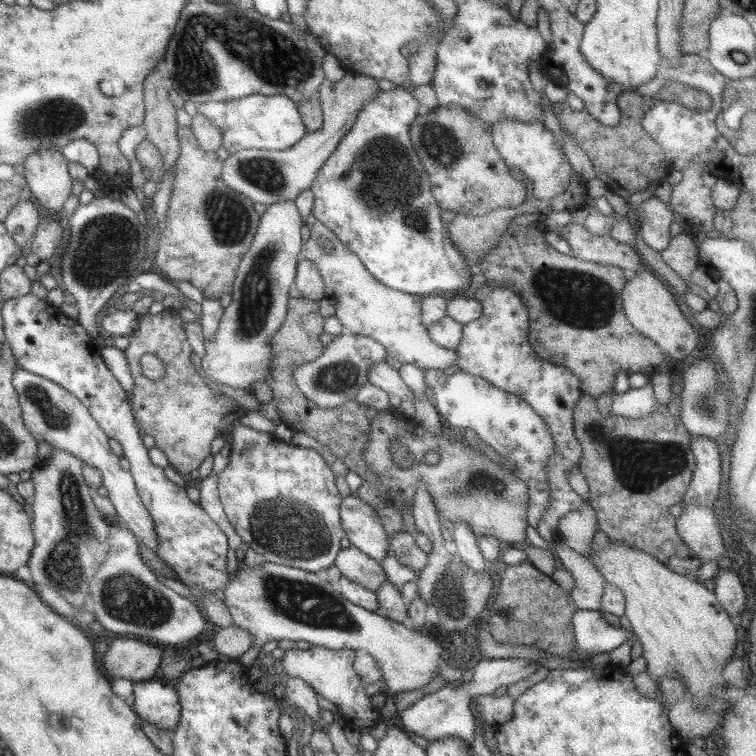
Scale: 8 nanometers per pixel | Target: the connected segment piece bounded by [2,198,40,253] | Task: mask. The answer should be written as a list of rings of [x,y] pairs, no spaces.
[[[29,198],[17,201],[2,223],[15,244],[26,253],[29,250],[29,243],[35,235],[35,228],[39,224],[39,219],[39,207],[37,208]]]

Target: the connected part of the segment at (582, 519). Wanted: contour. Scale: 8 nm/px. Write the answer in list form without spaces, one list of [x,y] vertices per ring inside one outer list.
[[[585,503],[578,510],[565,514],[557,529],[570,550],[589,559],[588,549],[596,531],[596,515],[589,504]]]

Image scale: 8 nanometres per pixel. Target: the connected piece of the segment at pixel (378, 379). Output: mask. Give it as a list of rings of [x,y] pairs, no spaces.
[[[383,360],[369,368],[367,382],[377,386],[377,388],[381,388],[387,395],[393,394],[393,396],[397,396],[401,401],[407,400],[408,403],[413,403],[413,398],[415,398],[413,391],[399,377],[398,370],[395,370]]]

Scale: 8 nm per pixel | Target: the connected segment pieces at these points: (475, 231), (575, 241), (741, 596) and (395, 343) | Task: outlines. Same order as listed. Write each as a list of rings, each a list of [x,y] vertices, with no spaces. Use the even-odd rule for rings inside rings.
[[[512,166],[509,169],[509,175],[525,184],[525,200],[516,207],[499,207],[493,211],[489,211],[485,215],[481,215],[478,217],[467,216],[465,214],[457,213],[447,226],[447,235],[449,235],[449,239],[455,243],[455,247],[459,249],[459,253],[463,255],[463,259],[465,259],[465,265],[467,265],[467,269],[469,271],[474,272],[477,271],[479,266],[479,260],[482,260],[483,257],[486,256],[487,252],[490,252],[491,246],[495,241],[498,240],[499,237],[505,232],[506,227],[513,217],[520,216],[522,214],[533,214],[537,212],[542,212],[546,215],[548,212],[553,211],[547,203],[537,202],[536,198],[532,194],[532,181],[527,178],[524,173],[522,173],[518,168]]]
[[[581,222],[568,223],[557,233],[570,246],[570,253],[575,258],[587,262],[601,263],[619,267],[626,279],[633,277],[645,264],[634,248],[613,240],[605,234],[596,236]]]
[[[731,568],[719,570],[712,581],[714,582],[713,594],[721,607],[727,611],[731,619],[735,620],[736,616],[740,618],[745,607],[745,593],[737,573]]]
[[[315,221],[308,228],[309,237],[301,243],[299,257],[315,263],[316,269],[324,282],[324,298],[334,306],[334,315],[343,328],[353,334],[367,336],[383,345],[386,354],[400,363],[415,364],[423,370],[443,370],[455,365],[454,350],[437,346],[420,319],[419,295],[407,295],[399,290],[392,290],[381,284],[371,273],[365,270],[363,263],[351,249],[343,246],[335,233],[321,222]],[[321,239],[329,240],[332,250],[325,252]]]

